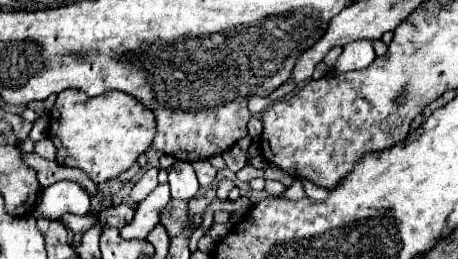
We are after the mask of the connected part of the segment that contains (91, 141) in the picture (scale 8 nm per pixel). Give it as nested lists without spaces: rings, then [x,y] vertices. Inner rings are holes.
[[[67,89],[57,95],[51,109],[49,137],[57,147],[57,163],[83,169],[95,183],[103,183],[127,171],[155,137],[155,115],[135,97],[109,91],[99,97],[87,97],[83,91]]]

